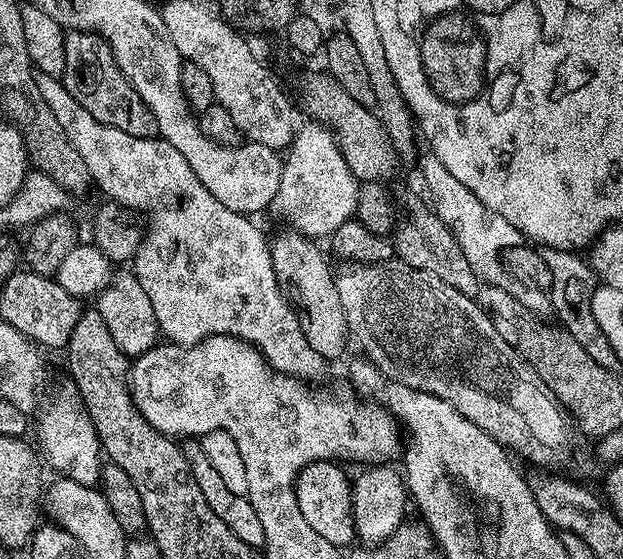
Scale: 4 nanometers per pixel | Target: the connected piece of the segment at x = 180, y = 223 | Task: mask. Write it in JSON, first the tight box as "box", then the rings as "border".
{"box":[36,72,324,382],"border":[[[38,72],[36,86],[40,86],[40,95],[44,102],[48,102],[48,110],[52,110],[56,122],[60,122],[68,142],[76,146],[80,158],[84,158],[84,166],[88,166],[88,174],[96,188],[98,184],[106,198],[131,208],[148,221],[142,245],[132,261],[132,271],[140,286],[144,286],[148,302],[152,302],[159,333],[169,343],[183,346],[199,344],[209,336],[235,336],[253,344],[276,372],[284,372],[304,382],[313,381],[313,376],[320,375],[324,358],[308,346],[297,311],[276,282],[270,240],[250,221],[253,219],[236,210],[228,210],[224,202],[216,202],[216,198],[208,194],[204,182],[196,178],[184,154],[180,154],[180,150],[167,140],[136,138],[92,118],[92,114],[88,114],[88,110],[84,110],[72,94],[68,94],[59,77]]]}

